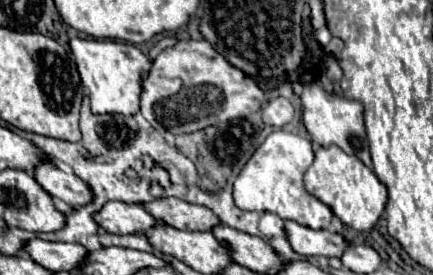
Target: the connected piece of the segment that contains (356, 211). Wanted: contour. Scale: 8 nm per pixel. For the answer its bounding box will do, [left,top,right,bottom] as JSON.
[305,147,389,231]

